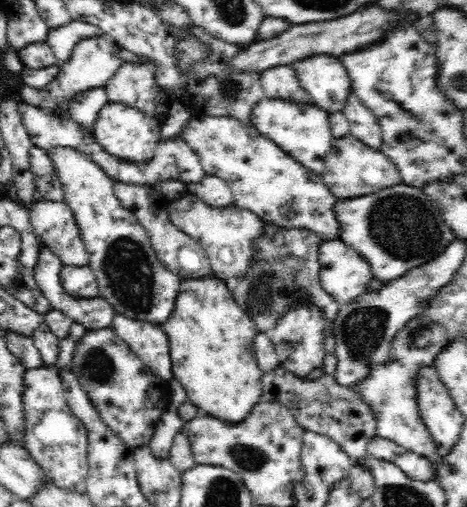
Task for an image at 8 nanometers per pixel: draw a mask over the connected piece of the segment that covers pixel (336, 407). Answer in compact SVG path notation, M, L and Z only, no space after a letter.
M280 365L262 376L261 399L285 405L300 427L329 437L354 460L368 455L368 440L377 435L375 413L364 403L362 396L356 392L356 387L342 386L332 375L325 374L320 379L307 381Z

